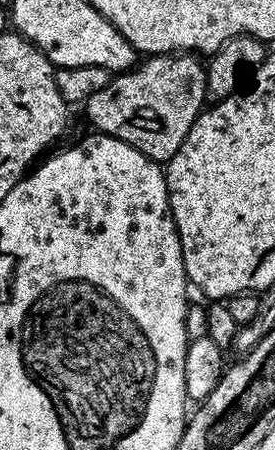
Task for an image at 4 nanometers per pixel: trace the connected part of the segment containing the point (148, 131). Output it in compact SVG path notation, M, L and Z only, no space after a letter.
M171 53L143 58L133 71L115 74L107 87L92 93L84 110L94 122L95 132L116 137L155 163L165 165L184 145L188 129L192 129L206 102L203 60L190 53Z

